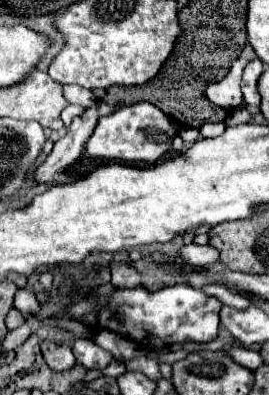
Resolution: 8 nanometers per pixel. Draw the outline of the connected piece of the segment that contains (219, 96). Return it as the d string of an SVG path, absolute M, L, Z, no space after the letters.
M239 57L233 61L233 67L231 71L227 73L227 77L219 83L213 83L207 87L207 97L227 109L227 111L235 111L239 107L243 107L243 95L241 95L241 73L243 73L243 67L247 65L249 61Z

